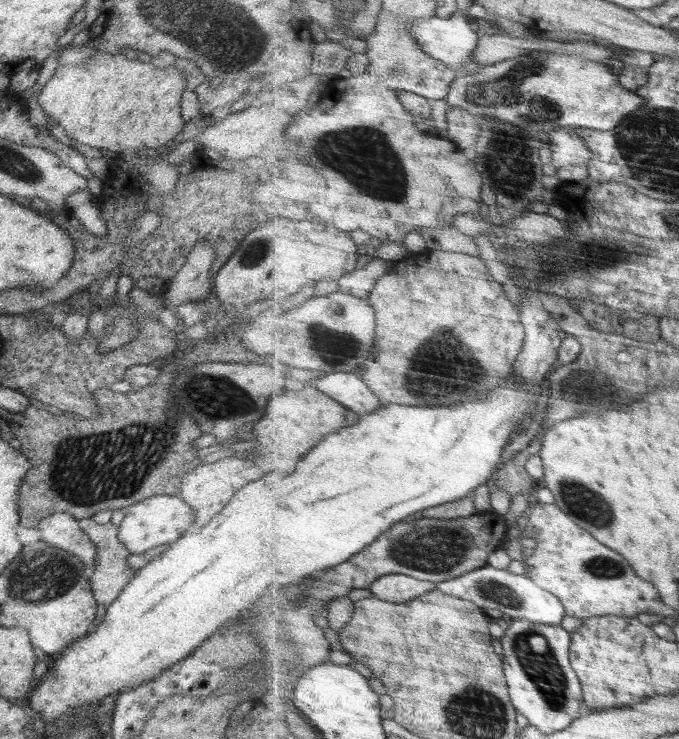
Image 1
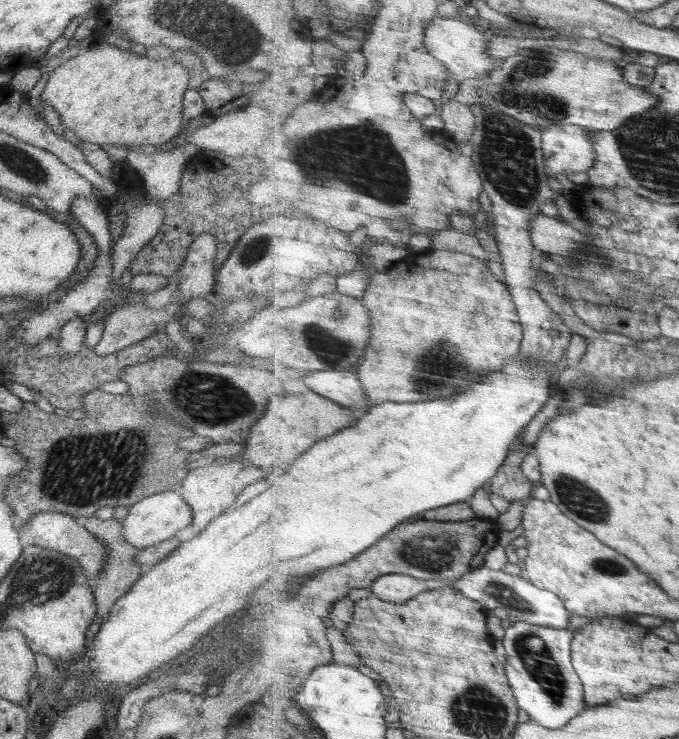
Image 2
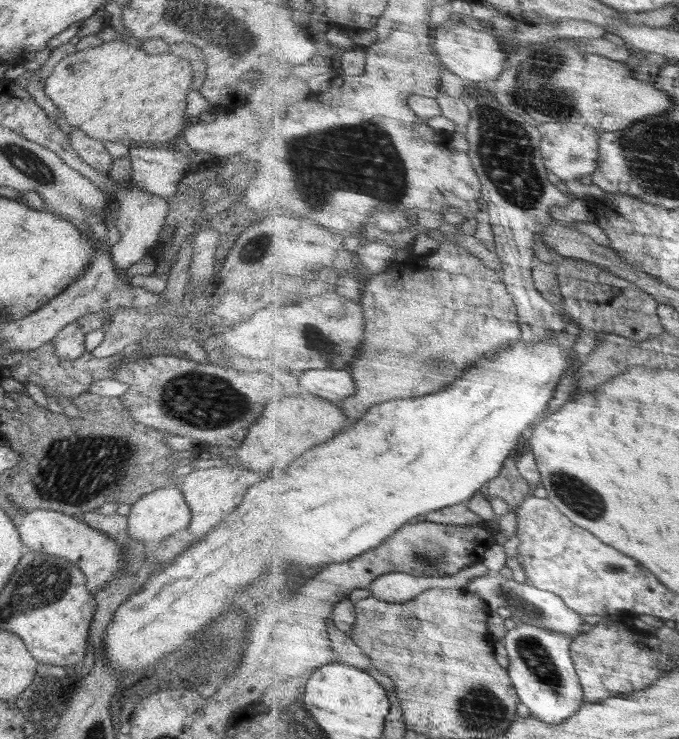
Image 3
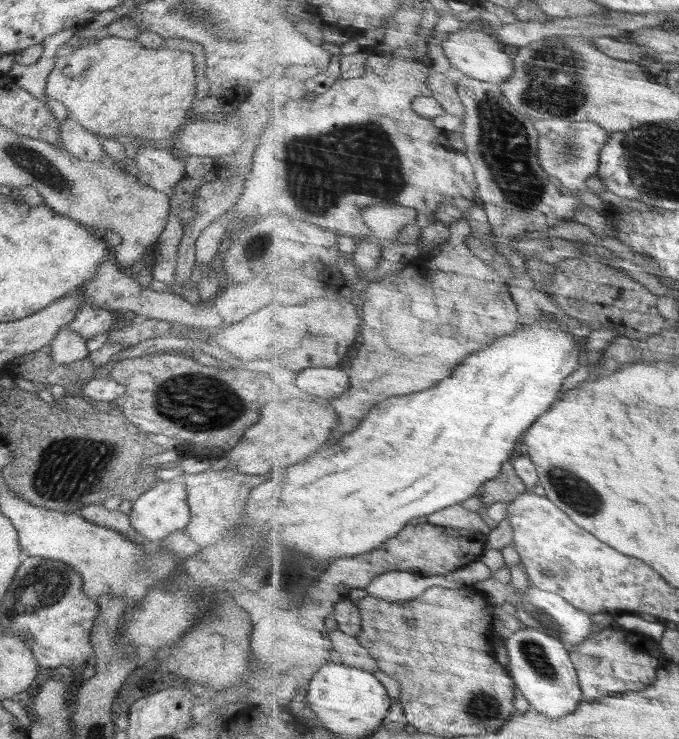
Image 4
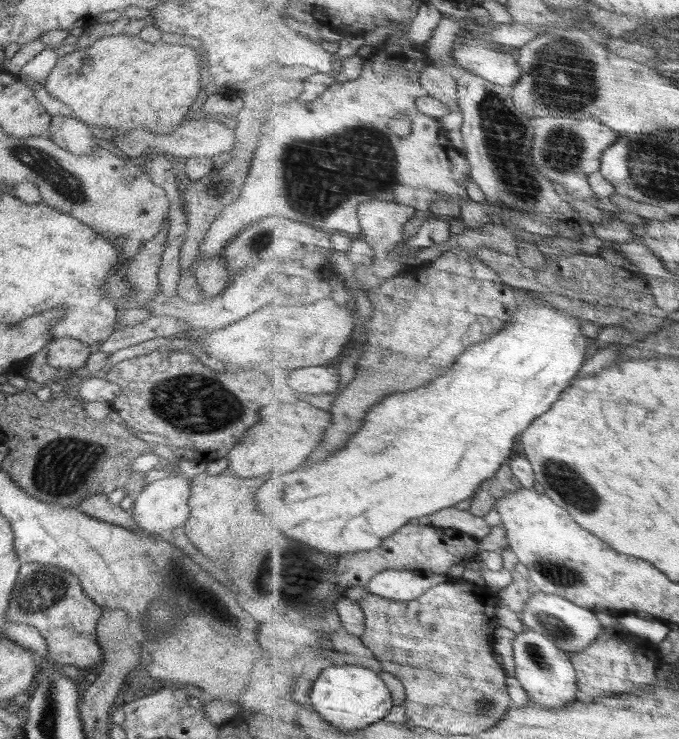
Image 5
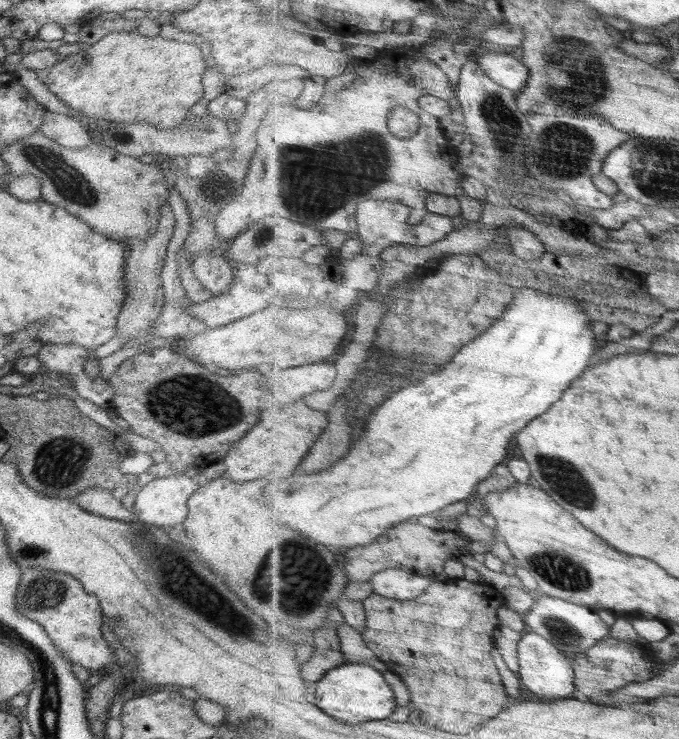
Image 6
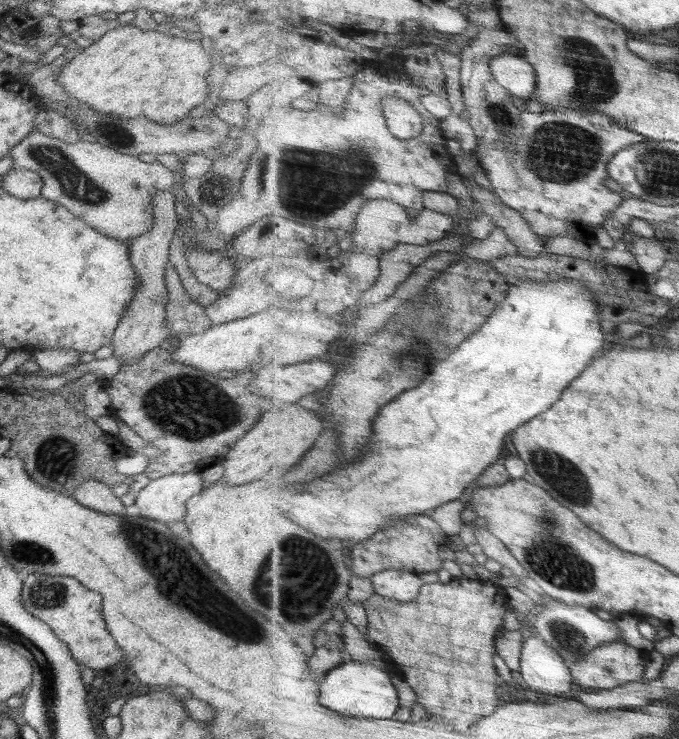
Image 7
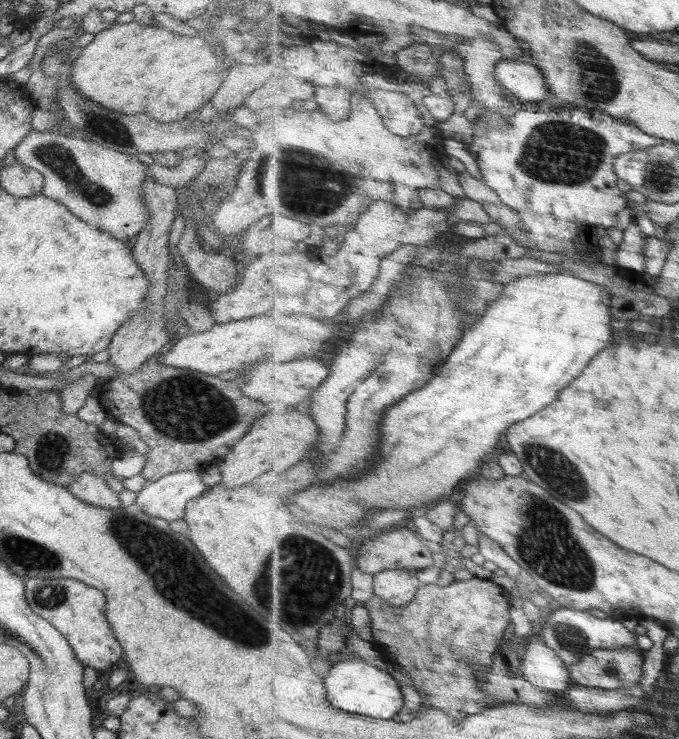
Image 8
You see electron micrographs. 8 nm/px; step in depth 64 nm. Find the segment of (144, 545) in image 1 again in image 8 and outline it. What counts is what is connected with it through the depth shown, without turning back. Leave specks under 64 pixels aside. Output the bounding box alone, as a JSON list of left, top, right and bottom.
[135,469,207,523]

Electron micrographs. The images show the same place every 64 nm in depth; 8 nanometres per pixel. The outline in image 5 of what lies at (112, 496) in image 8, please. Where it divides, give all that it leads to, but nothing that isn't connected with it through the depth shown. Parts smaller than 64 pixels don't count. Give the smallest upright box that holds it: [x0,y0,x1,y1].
[79,493,139,529]

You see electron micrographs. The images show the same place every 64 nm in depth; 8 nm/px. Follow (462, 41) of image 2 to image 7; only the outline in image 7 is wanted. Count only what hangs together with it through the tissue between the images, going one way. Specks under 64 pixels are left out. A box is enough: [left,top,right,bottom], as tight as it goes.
[490,53,536,101]

